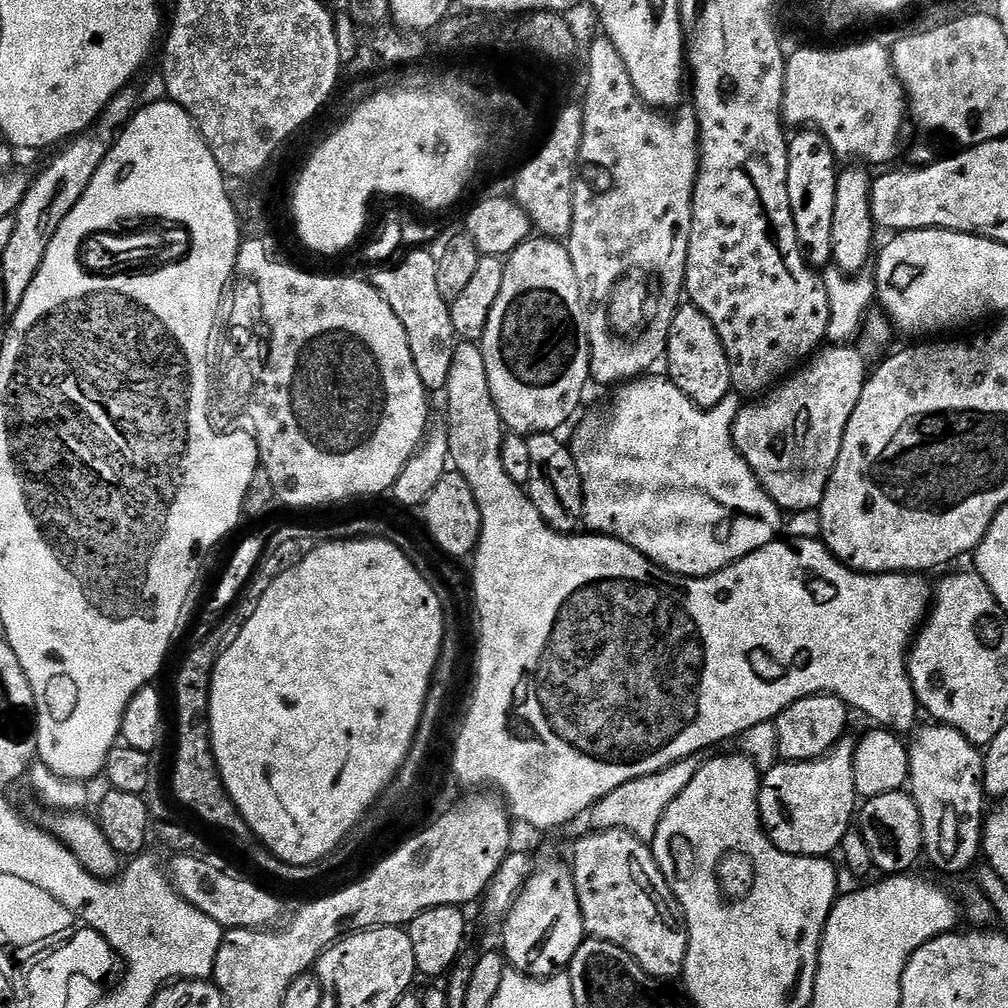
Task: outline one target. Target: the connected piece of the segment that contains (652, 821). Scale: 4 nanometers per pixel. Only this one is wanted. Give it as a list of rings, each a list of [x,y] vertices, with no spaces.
[[[693,758],[671,764],[666,770],[658,774],[652,774],[646,778],[640,778],[634,782],[628,782],[626,786],[620,786],[618,790],[612,790],[606,798],[602,798],[590,810],[592,816],[592,828],[601,832],[618,830],[628,832],[632,836],[645,842],[650,842],[674,798],[690,786],[690,778],[700,769],[701,761]]]

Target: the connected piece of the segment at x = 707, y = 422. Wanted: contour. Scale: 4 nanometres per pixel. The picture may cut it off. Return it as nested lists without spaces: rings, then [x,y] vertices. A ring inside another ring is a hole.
[[[649,375],[647,378],[637,379],[635,382],[627,383],[616,396],[612,409],[605,416],[588,416],[576,428],[576,433],[570,439],[570,447],[578,474],[584,478],[584,522],[583,527],[589,533],[602,536],[613,536],[621,540],[626,546],[638,550],[648,560],[655,562],[659,568],[667,572],[673,572],[679,576],[712,576],[716,572],[729,568],[734,562],[746,558],[746,554],[754,554],[754,550],[762,550],[762,546],[772,543],[782,532],[782,509],[772,501],[770,494],[762,490],[754,470],[742,458],[742,454],[734,446],[732,441],[732,427],[736,421],[736,415],[740,413],[742,400],[739,395],[729,394],[718,402],[713,408],[699,408],[674,382],[663,375]]]

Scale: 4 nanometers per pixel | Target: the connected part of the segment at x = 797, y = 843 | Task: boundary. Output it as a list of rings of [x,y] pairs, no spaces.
[[[844,735],[828,752],[827,756],[819,760],[797,760],[795,762],[781,762],[775,764],[770,771],[763,773],[758,794],[760,807],[760,821],[764,832],[778,850],[795,856],[831,857],[839,849],[842,838],[850,831],[854,824],[854,817],[858,812],[858,797],[854,786],[854,754],[856,753],[855,739],[851,735]]]

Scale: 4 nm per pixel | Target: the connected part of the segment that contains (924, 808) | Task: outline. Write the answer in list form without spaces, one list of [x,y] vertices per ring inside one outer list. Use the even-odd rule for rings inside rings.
[[[928,722],[925,728],[917,727],[912,738],[907,745],[907,787],[922,818],[926,860],[928,856],[940,872],[964,872],[982,852],[986,797],[981,749],[949,724]]]

